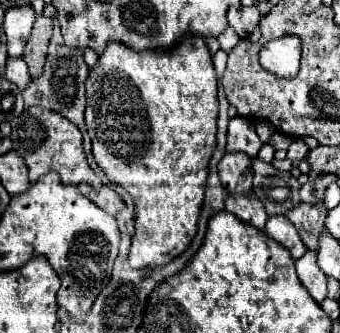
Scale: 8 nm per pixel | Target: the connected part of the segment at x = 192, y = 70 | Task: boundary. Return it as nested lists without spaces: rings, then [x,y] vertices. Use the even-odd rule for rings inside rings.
[[[185,37],[173,51],[133,51],[123,43],[109,43],[87,79],[85,123],[93,143],[95,163],[111,183],[125,187],[135,201],[135,237],[129,265],[155,269],[179,257],[197,233],[209,159],[217,145],[217,75],[209,49],[201,37]]]

